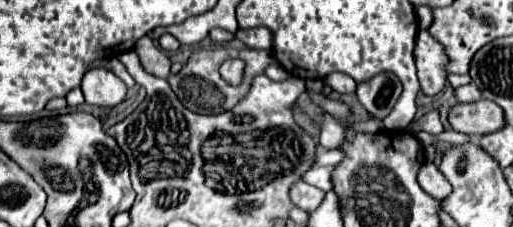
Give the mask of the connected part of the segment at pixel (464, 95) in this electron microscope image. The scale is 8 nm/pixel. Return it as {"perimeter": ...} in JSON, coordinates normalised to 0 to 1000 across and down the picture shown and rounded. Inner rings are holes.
{"perimeter":[[[918,361],[918,370],[910,370],[910,379],[887,388],[887,423],[891,423],[895,449],[926,449],[926,441],[938,432],[938,405],[934,405],[930,379]]]}

